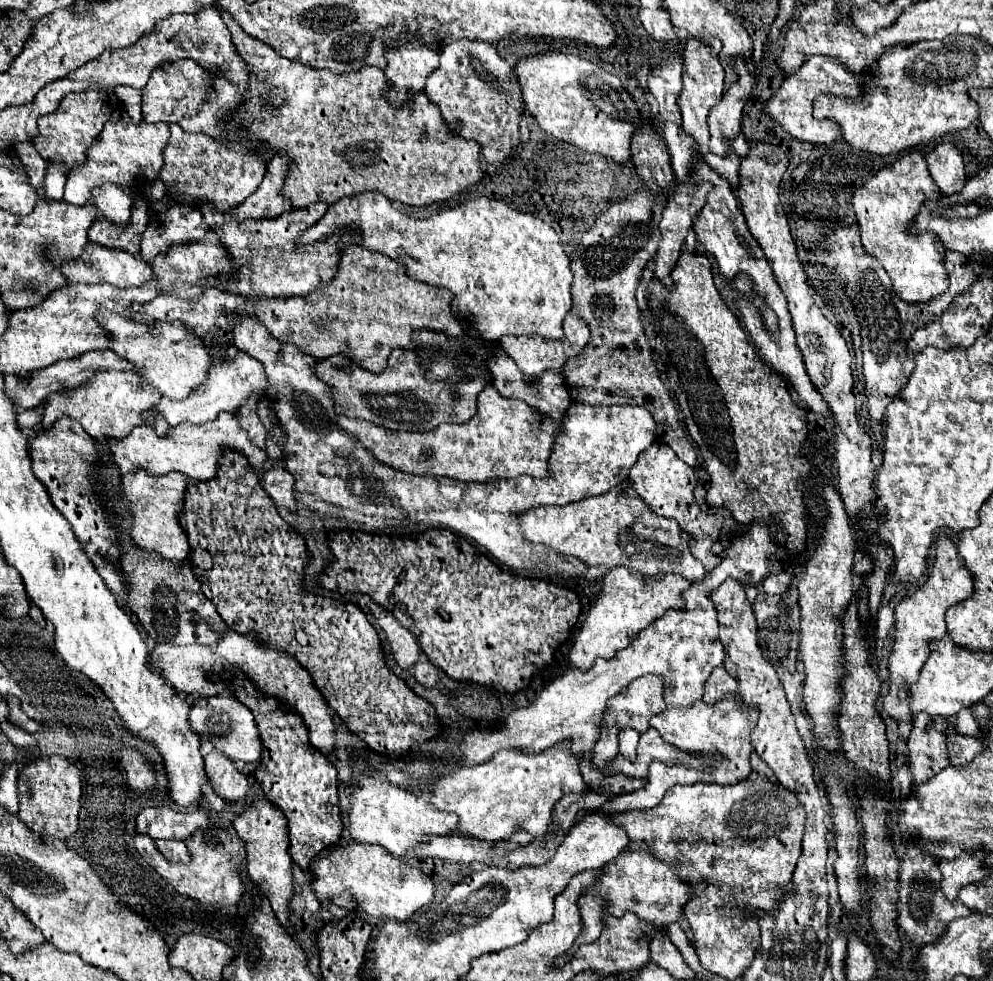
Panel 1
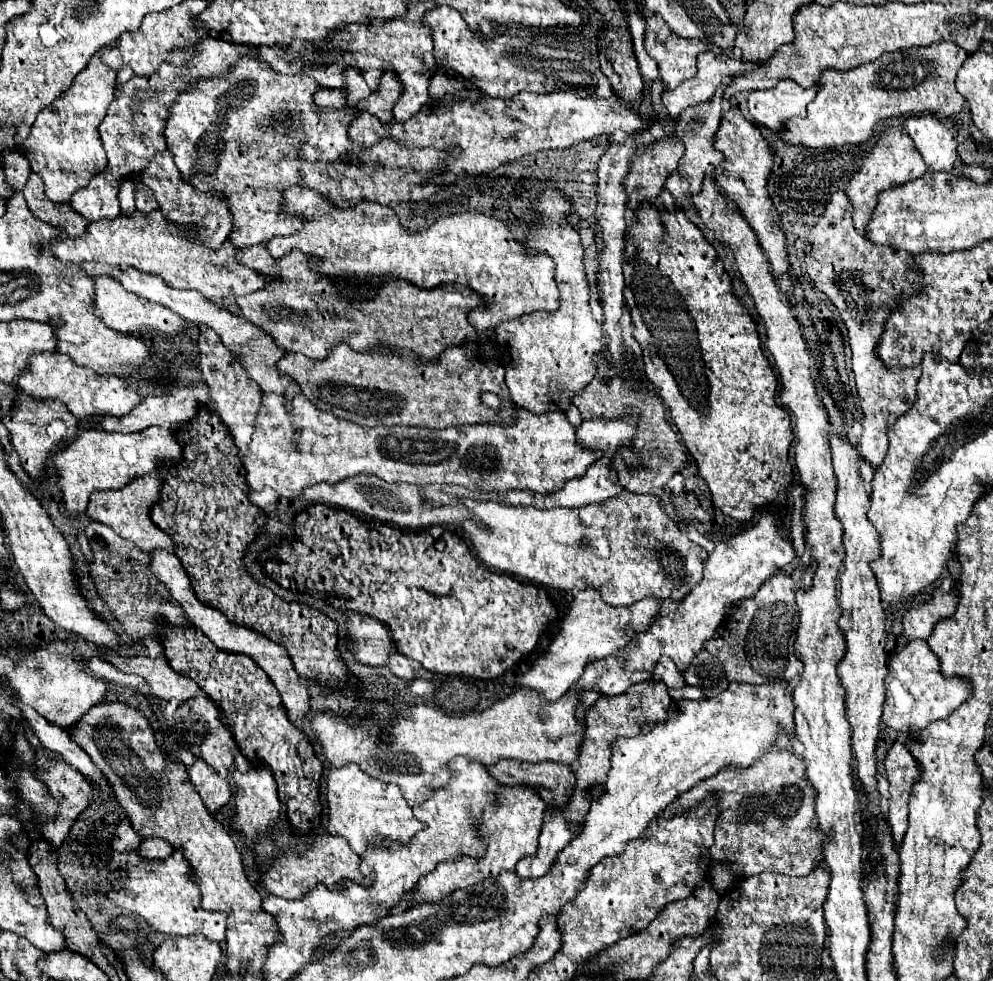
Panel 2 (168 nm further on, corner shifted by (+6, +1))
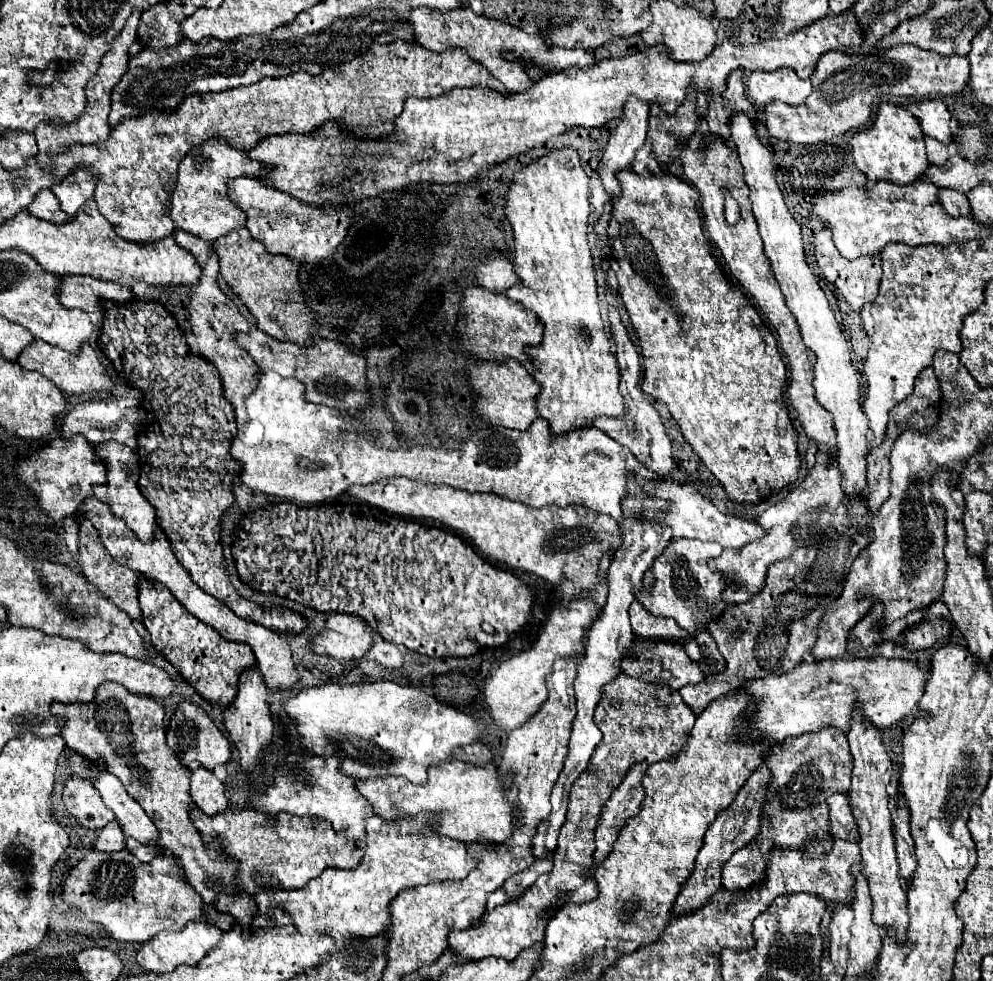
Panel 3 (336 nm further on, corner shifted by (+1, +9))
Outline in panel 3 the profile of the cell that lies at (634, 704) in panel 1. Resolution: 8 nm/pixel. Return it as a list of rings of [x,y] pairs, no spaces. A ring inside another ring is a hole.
[[[619,674],[603,690],[605,694],[595,708],[595,724],[603,732],[603,740],[595,748],[587,770],[571,788],[567,822],[561,828],[559,846],[553,854],[553,870],[541,875],[523,898],[485,912],[483,920],[477,926],[471,926],[469,930],[449,932],[449,950],[453,950],[457,958],[477,962],[487,956],[501,956],[507,962],[513,962],[521,950],[545,940],[547,920],[543,920],[543,912],[555,908],[555,898],[559,892],[567,892],[563,904],[583,904],[597,898],[597,882],[589,874],[593,866],[595,828],[599,824],[601,806],[605,806],[607,798],[621,784],[621,778],[625,778],[625,770],[629,770],[633,762],[661,762],[665,758],[673,758],[673,754],[677,754],[677,750],[685,746],[685,738],[689,738],[691,734],[695,714],[683,702],[679,692],[673,692],[663,684],[629,678],[627,674]]]

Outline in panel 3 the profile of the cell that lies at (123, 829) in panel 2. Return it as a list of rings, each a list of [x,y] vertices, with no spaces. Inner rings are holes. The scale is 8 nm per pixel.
[[[111,822],[109,826],[105,826],[105,828],[99,832],[93,850],[107,852],[107,854],[119,852],[119,850],[123,850],[123,842],[125,842],[125,836],[123,836],[123,832],[121,832],[121,826],[119,826],[117,822]]]

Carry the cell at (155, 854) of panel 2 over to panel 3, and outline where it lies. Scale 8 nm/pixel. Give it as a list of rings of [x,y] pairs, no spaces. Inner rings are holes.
[[[125,838],[125,850],[129,850],[135,858],[139,858],[141,862],[151,862],[157,852],[151,846],[141,846],[139,842],[135,842],[133,838]]]

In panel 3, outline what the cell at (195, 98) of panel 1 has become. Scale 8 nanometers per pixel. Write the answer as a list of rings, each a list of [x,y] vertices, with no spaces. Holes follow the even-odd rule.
[[[211,138],[199,146],[195,146],[179,164],[177,172],[177,186],[169,200],[169,216],[175,228],[185,230],[197,238],[205,238],[213,242],[227,232],[241,228],[245,224],[245,214],[233,202],[229,202],[225,194],[227,180],[239,176],[259,176],[265,174],[267,166],[251,160],[245,150],[235,150],[223,138]]]

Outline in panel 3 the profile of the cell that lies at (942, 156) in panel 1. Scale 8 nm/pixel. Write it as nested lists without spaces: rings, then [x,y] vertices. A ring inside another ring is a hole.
[[[925,100],[919,104],[905,104],[905,108],[919,118],[923,134],[927,134],[943,144],[951,144],[951,130],[949,130],[951,114],[941,100]]]

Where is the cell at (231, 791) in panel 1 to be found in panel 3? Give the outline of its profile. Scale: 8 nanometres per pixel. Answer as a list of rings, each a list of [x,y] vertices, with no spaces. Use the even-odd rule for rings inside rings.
[[[195,768],[191,772],[191,798],[193,802],[207,814],[215,816],[227,808],[227,798],[225,798],[225,786],[221,780],[215,778],[211,770],[205,768]]]

